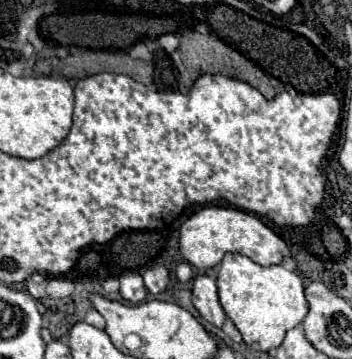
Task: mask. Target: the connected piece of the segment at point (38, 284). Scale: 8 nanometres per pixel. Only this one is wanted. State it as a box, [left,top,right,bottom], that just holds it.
[26,273,48,299]

